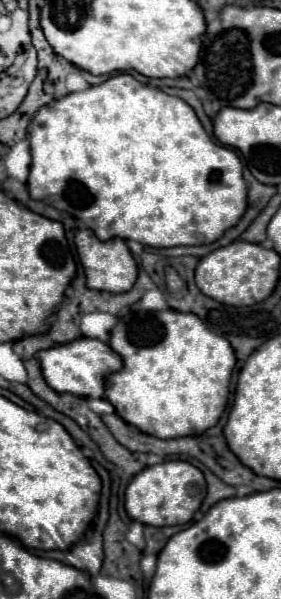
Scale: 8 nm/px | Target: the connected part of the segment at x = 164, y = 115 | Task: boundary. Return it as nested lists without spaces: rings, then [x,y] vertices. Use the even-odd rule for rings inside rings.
[[[120,73],[110,77],[108,81],[100,85],[92,85],[84,91],[70,93],[66,97],[60,97],[52,101],[50,105],[44,105],[32,119],[32,131],[28,135],[30,151],[32,151],[32,165],[30,165],[30,177],[28,177],[28,191],[32,199],[44,201],[56,209],[62,209],[70,213],[72,217],[80,219],[86,227],[90,227],[98,239],[106,241],[112,237],[138,241],[148,247],[178,247],[178,245],[208,245],[220,239],[228,229],[232,229],[240,217],[246,211],[248,205],[248,189],[246,181],[242,177],[242,161],[236,155],[234,149],[228,149],[224,145],[218,145],[210,139],[210,135],[204,131],[202,123],[198,121],[194,109],[184,103],[180,97],[172,97],[160,89],[150,89],[146,85],[140,85],[132,75]]]

